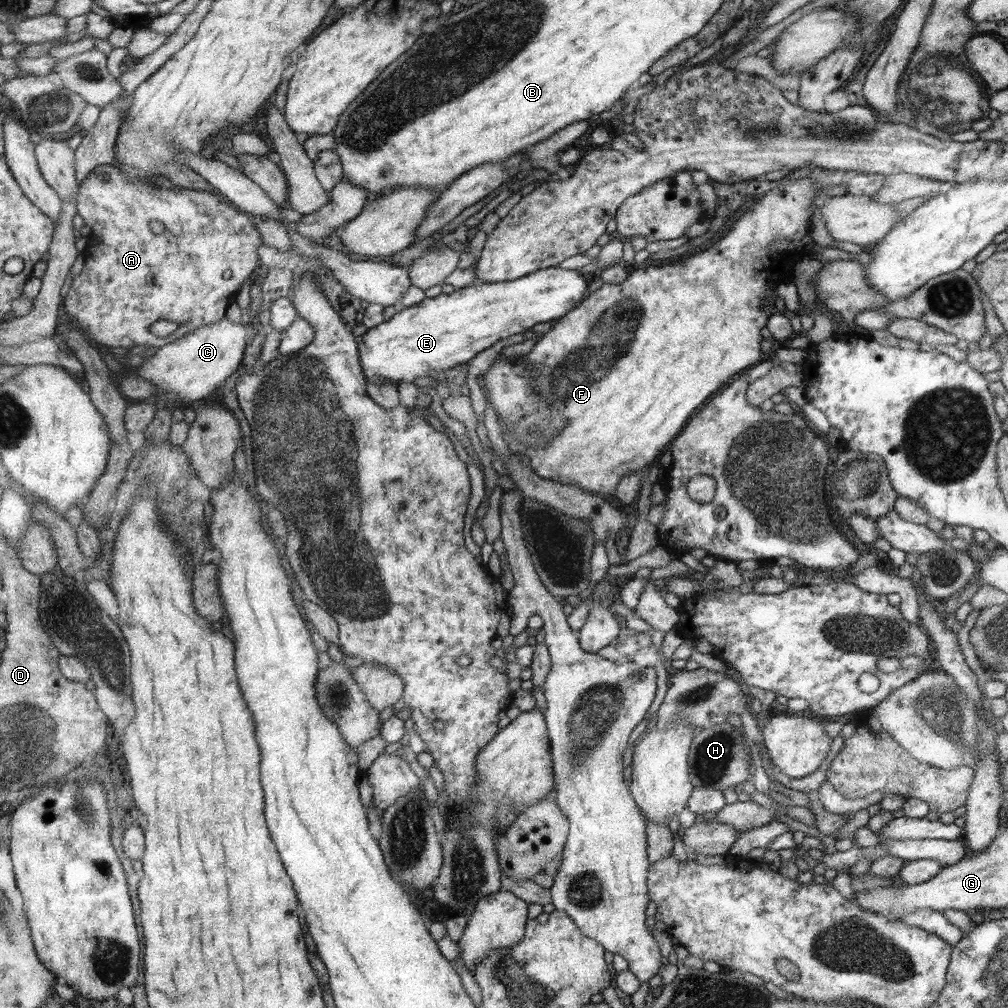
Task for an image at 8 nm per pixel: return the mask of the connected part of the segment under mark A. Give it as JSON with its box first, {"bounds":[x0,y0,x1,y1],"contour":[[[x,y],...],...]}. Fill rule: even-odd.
{"bounds":[64,164,263,350],"contour":[[[100,164],[98,165],[89,176],[81,182],[82,186],[78,190],[77,213],[82,216],[85,225],[92,228],[89,237],[89,243],[86,245],[86,250],[83,253],[85,258],[85,265],[80,272],[80,275],[73,279],[67,296],[64,298],[64,310],[68,315],[68,320],[84,332],[84,335],[90,340],[98,343],[102,349],[112,347],[132,348],[135,346],[148,346],[150,349],[157,350],[164,347],[166,344],[175,342],[176,340],[183,339],[184,336],[190,335],[201,327],[218,323],[218,320],[224,319],[224,312],[230,306],[232,298],[228,298],[232,292],[238,290],[240,286],[258,266],[258,254],[256,248],[263,244],[263,239],[259,229],[255,227],[253,221],[247,214],[240,212],[234,204],[227,202],[228,198],[223,196],[218,190],[217,192],[210,192],[209,190],[194,190],[193,188],[184,188],[177,186],[178,189],[164,189],[160,186],[153,184],[145,184],[139,180],[129,180],[127,176],[114,164]],[[102,174],[108,174],[106,180]],[[158,220],[164,224],[164,231],[156,235],[150,230],[150,222]],[[232,270],[232,278],[224,278],[224,272]],[[157,320],[168,320],[178,325],[178,329],[172,332],[166,338],[160,338],[156,334],[150,332],[150,326]]]}

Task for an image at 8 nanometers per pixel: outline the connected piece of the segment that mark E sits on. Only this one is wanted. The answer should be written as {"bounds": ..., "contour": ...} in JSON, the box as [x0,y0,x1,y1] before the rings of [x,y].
{"bounds":[358,267,591,385],"contour":[[[550,267],[516,280],[478,282],[474,286],[457,289],[451,295],[441,293],[436,298],[426,298],[410,308],[398,308],[393,318],[384,320],[358,339],[360,365],[363,366],[364,376],[372,384],[380,385],[386,381],[398,385],[403,382],[413,383],[420,377],[433,377],[440,374],[440,371],[449,371],[462,363],[468,364],[478,352],[492,347],[498,341],[532,330],[536,324],[552,323],[553,320],[564,317],[576,308],[577,302],[584,301],[584,291],[591,279],[578,270]]]}

